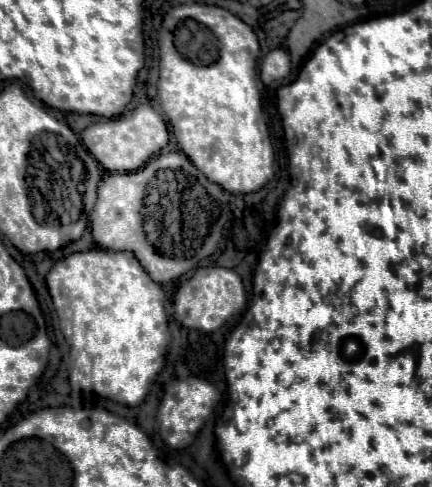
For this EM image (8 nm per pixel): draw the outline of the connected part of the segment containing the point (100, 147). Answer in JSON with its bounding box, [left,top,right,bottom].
[81,105,169,171]

